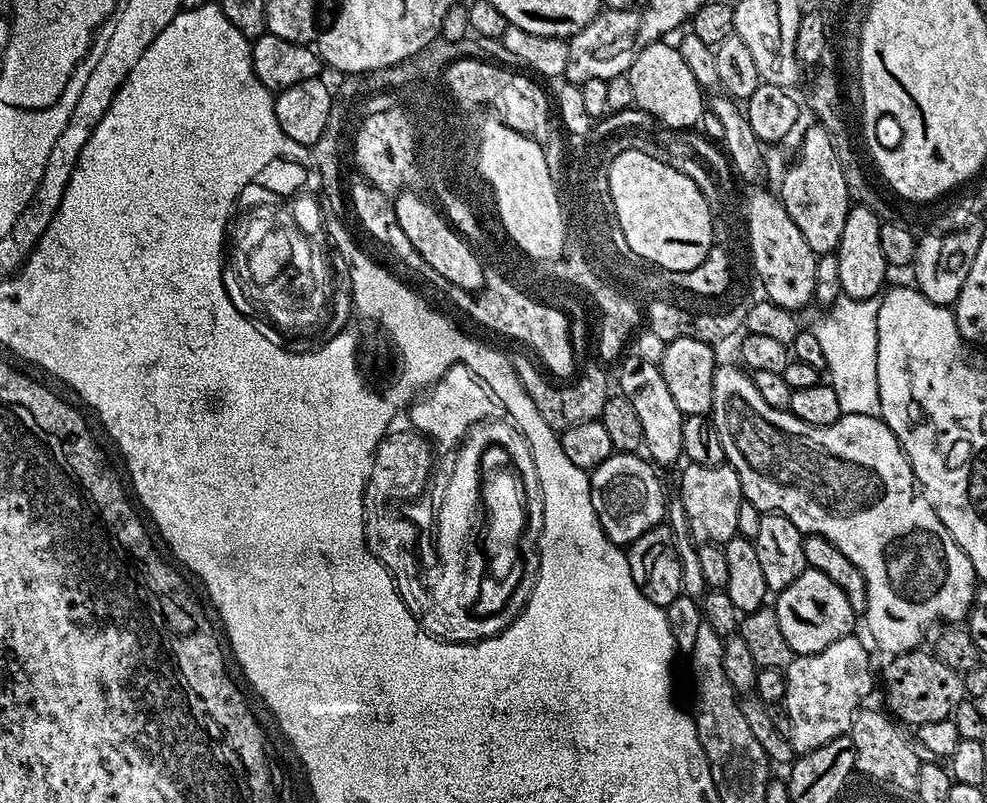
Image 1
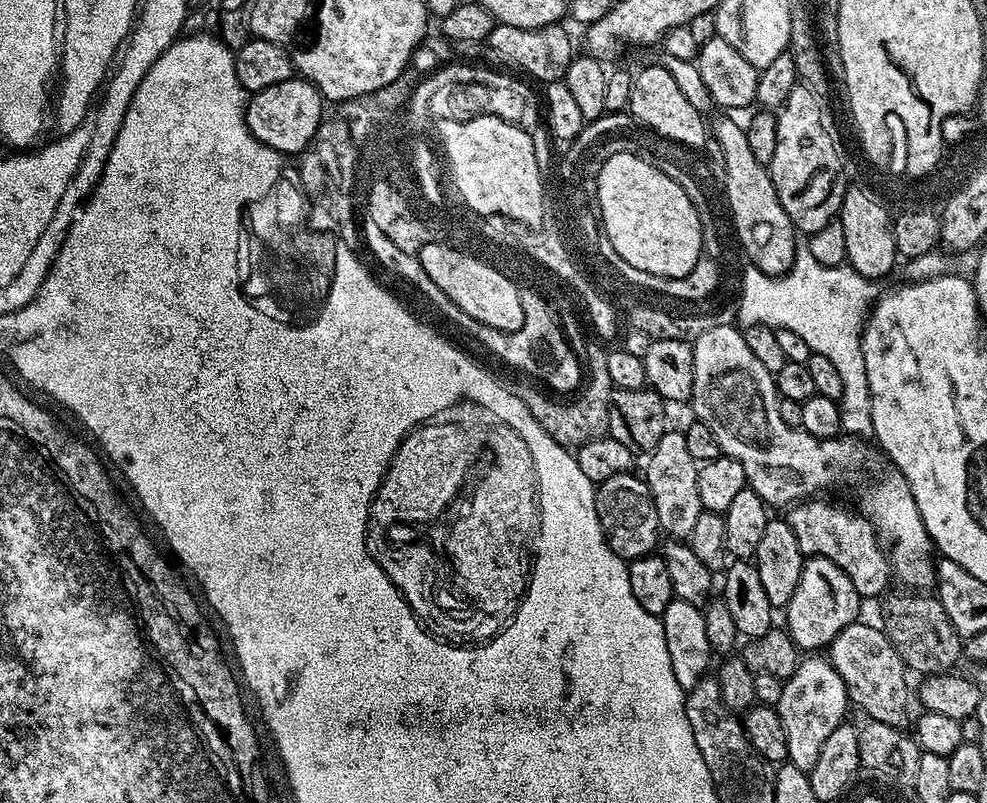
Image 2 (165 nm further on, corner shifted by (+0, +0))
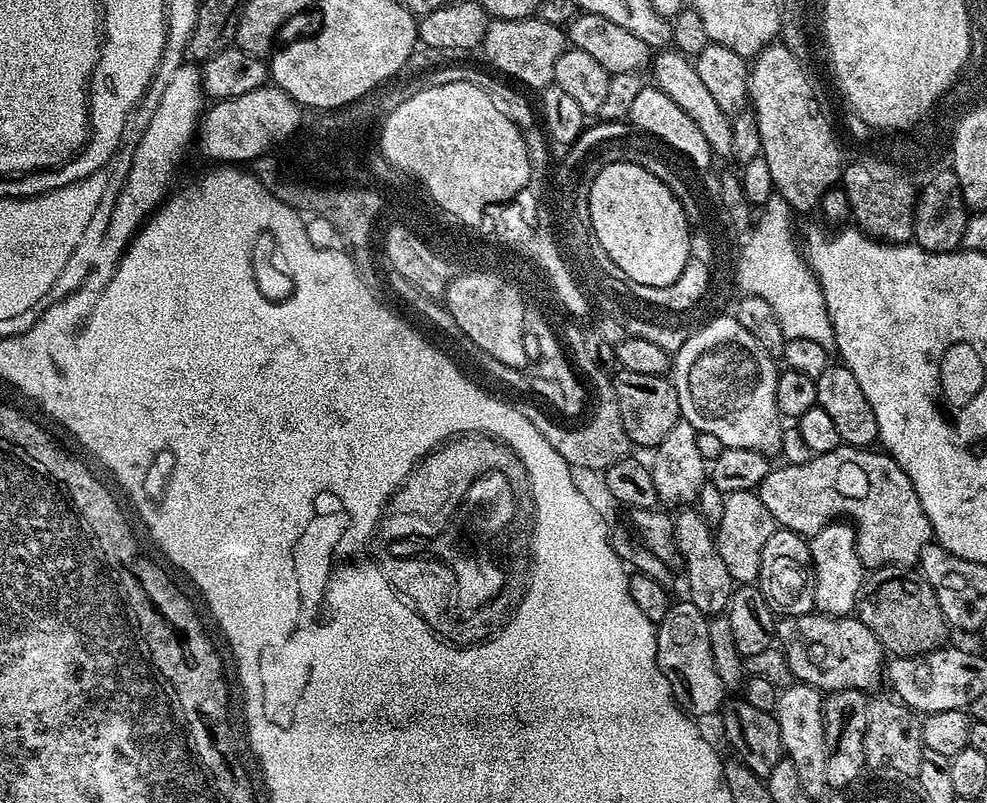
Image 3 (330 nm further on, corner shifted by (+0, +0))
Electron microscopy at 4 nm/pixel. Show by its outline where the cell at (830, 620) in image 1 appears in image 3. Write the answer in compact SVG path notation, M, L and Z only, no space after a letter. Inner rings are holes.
M848 522L828 524L822 530L818 530L818 534L810 537L808 549L812 555L812 565L816 575L816 589L814 590L814 598L816 599L815 611L824 613L825 616L847 617L855 609L856 599L866 575L864 563L860 561L860 555L856 549L855 527Z

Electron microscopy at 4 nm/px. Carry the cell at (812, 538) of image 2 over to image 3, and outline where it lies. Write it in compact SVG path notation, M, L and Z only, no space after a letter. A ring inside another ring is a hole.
M841 446L830 450L826 454L815 454L812 460L805 464L790 464L784 462L781 463L781 465L781 468L773 467L768 471L766 478L762 481L758 489L758 495L762 498L762 506L766 506L766 510L770 510L770 514L775 518L777 525L782 528L788 528L792 532L797 532L797 534L805 538L810 538L814 534L818 534L818 530L822 530L826 525L837 523L841 518L847 518L856 529L856 549L860 555L860 561L864 563L865 569L875 570L889 566L915 565L917 561L919 561L921 550L933 539L930 518L926 518L926 510L922 510L922 502L918 502L918 494L914 490L910 478L902 470L902 466L898 466L898 462L893 460L892 457L883 450Z

